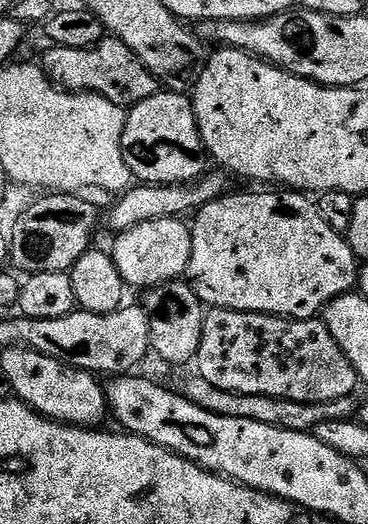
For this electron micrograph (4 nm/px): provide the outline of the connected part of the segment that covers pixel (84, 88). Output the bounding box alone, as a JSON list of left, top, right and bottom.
[39,35,159,107]

